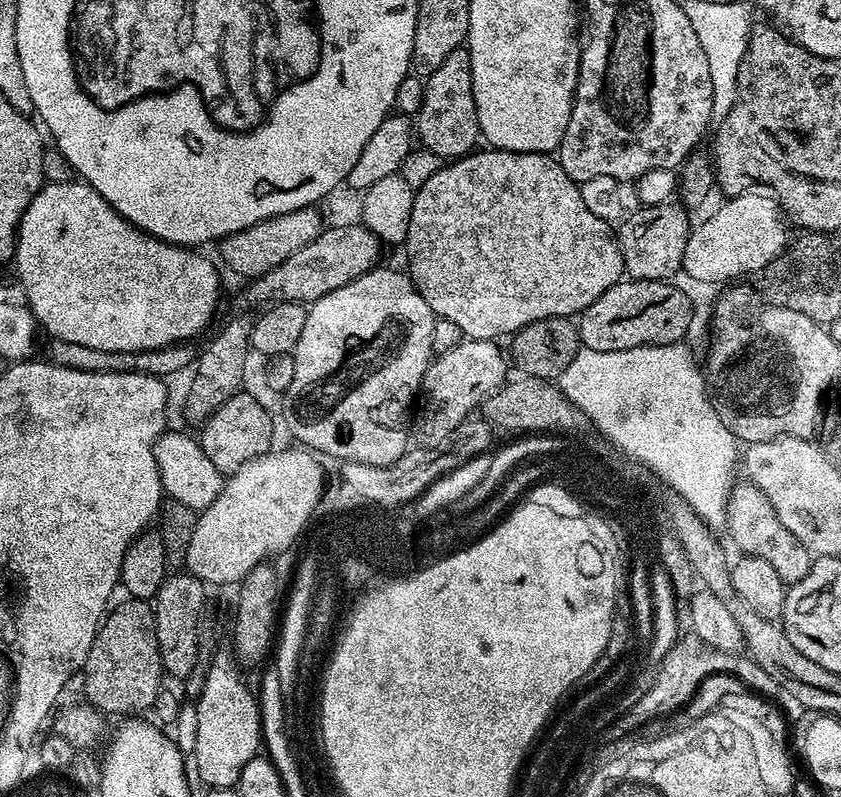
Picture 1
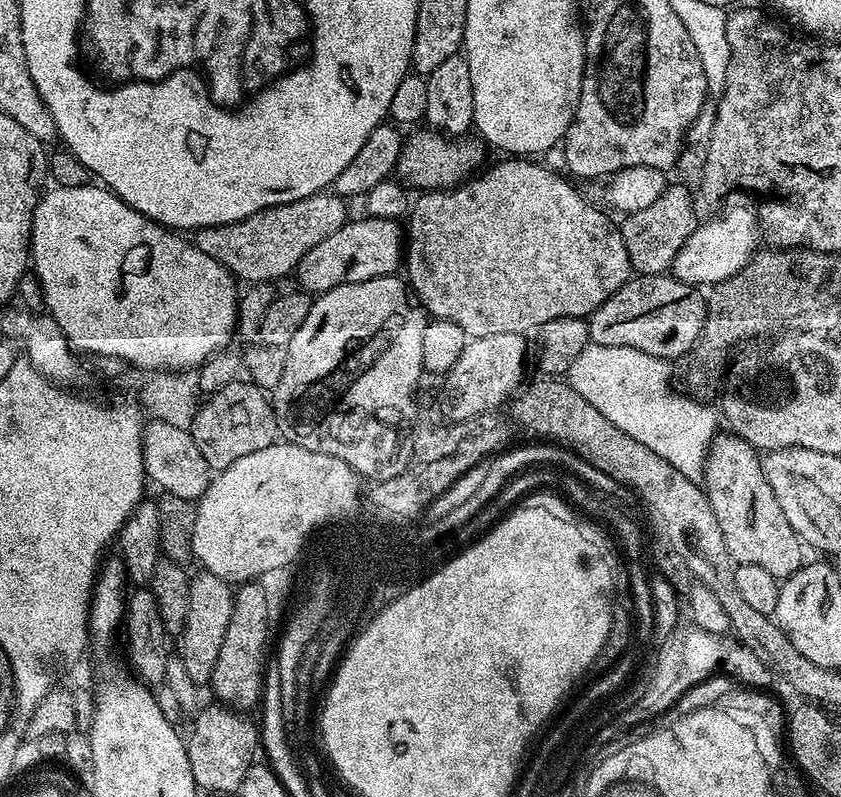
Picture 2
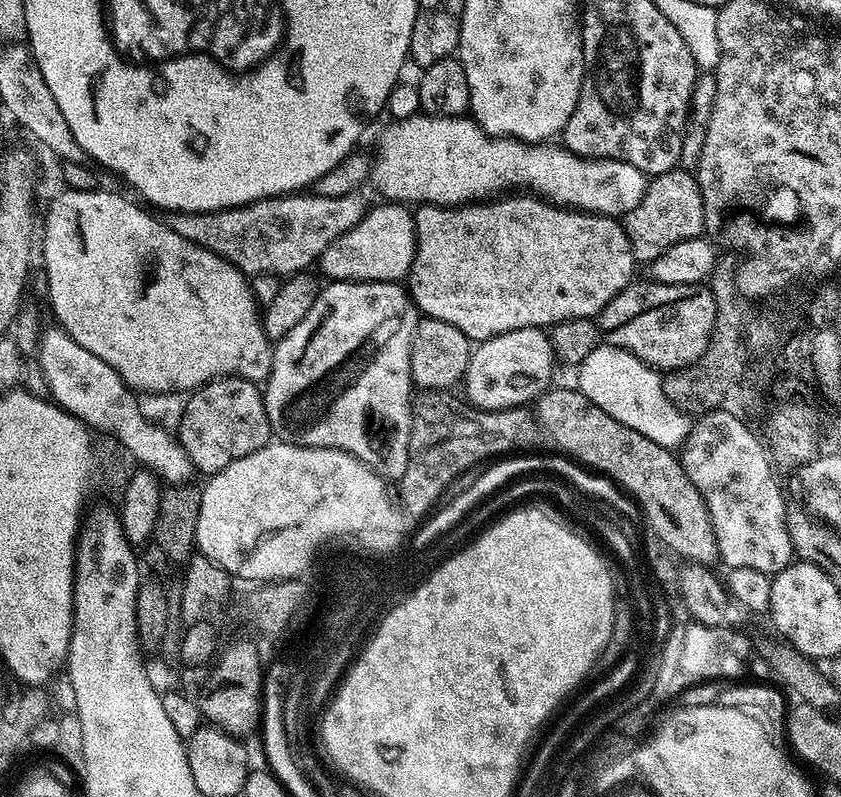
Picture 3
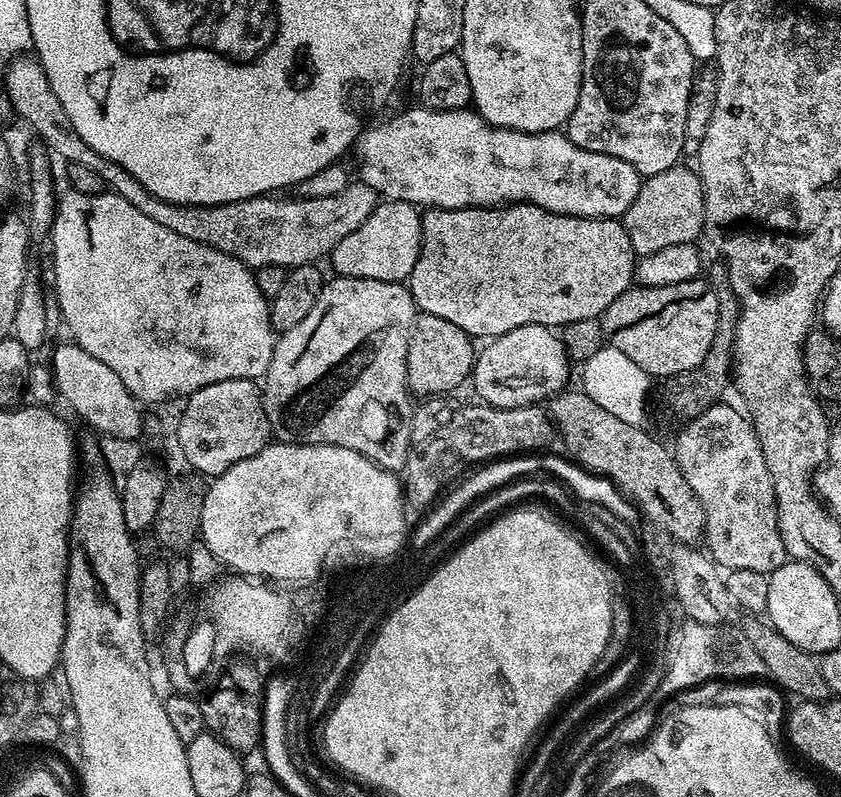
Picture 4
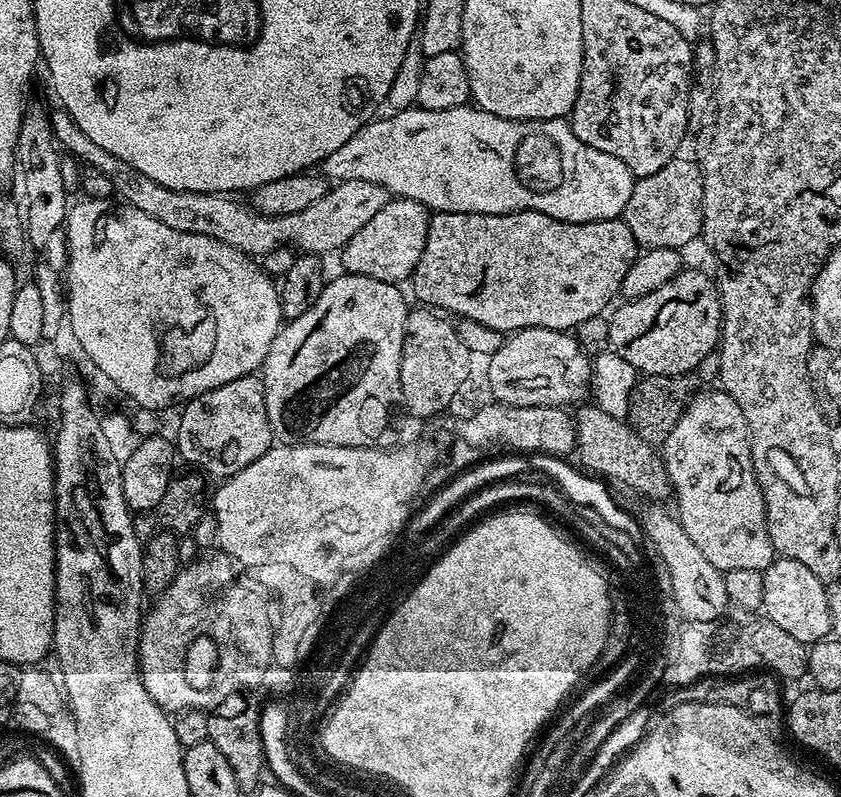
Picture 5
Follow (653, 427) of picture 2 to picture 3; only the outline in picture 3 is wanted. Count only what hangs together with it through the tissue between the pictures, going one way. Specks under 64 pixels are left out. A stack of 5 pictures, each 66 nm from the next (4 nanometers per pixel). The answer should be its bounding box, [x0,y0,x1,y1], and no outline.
[578,343,693,450]

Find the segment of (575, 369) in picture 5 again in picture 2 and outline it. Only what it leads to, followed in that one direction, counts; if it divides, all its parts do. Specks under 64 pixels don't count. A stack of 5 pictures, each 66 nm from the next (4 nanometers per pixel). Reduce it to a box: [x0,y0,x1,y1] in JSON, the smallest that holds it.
[446,334,527,416]

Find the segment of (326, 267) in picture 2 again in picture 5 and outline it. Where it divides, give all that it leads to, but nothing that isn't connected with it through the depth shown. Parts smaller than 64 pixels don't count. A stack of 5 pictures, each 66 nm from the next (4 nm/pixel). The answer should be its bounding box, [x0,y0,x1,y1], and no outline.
[338,198,430,285]

